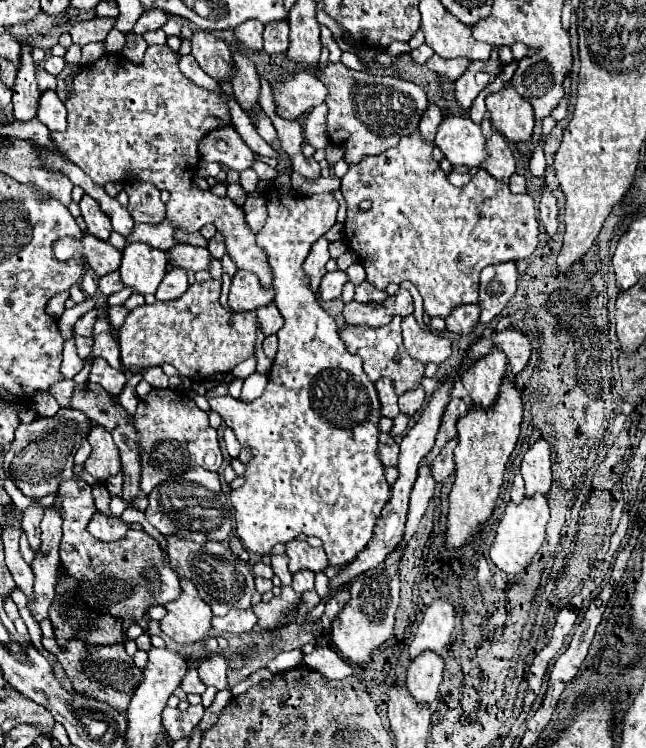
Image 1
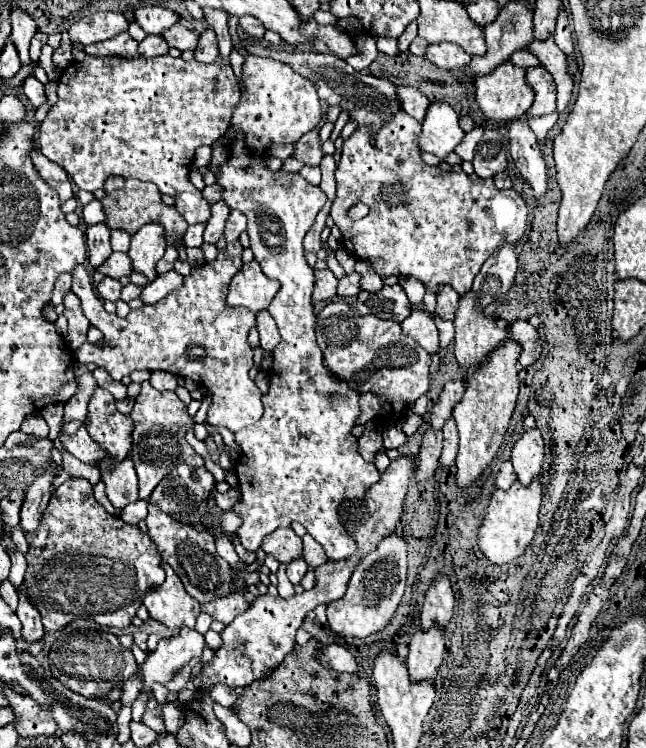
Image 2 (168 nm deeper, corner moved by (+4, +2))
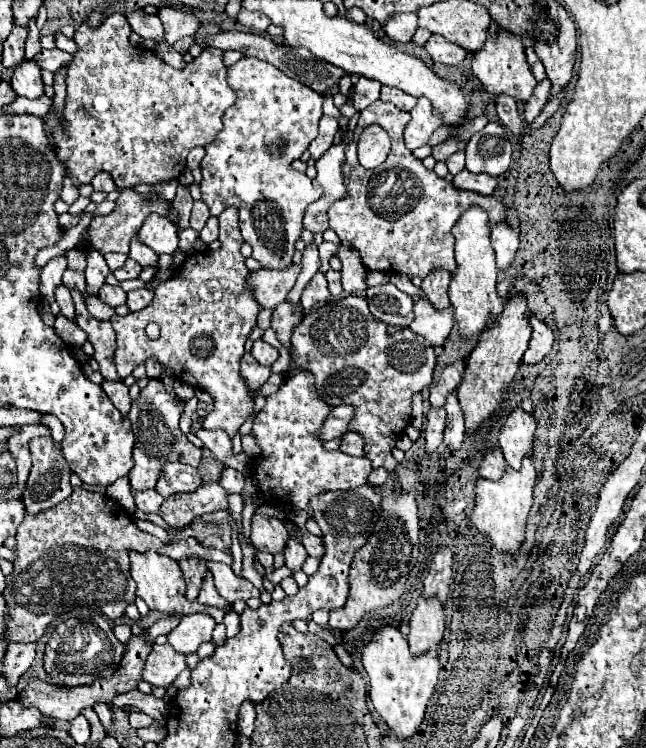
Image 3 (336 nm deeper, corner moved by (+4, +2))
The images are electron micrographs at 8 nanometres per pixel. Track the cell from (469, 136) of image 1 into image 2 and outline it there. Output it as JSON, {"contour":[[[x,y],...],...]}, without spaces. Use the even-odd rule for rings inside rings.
{"contour":[[[430,103],[422,121],[422,133],[418,135],[418,147],[444,159],[462,139],[464,131],[458,125],[456,111],[448,103]]]}

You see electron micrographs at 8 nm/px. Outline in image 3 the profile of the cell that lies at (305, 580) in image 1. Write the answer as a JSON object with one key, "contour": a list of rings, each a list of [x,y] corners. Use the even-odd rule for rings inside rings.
{"contour":[[[290,535],[290,539],[288,539],[288,549],[284,549],[284,557],[286,557],[286,567],[288,567],[292,573],[296,573],[296,571],[302,569],[302,565],[304,565],[304,561],[306,561],[308,553],[306,553],[304,545],[302,545],[300,541],[296,541],[296,539],[292,539],[292,535]]]}

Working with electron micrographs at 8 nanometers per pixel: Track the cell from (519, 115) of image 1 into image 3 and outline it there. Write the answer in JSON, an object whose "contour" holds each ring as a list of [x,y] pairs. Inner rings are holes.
{"contour":[[[500,29],[494,35],[488,35],[484,47],[480,51],[474,53],[472,59],[472,73],[478,77],[478,81],[482,83],[482,89],[494,97],[500,95],[508,95],[516,101],[526,103],[532,97],[532,91],[536,87],[536,79],[526,63],[526,55],[524,55],[524,45],[522,39],[516,35],[508,35],[508,31]]]}

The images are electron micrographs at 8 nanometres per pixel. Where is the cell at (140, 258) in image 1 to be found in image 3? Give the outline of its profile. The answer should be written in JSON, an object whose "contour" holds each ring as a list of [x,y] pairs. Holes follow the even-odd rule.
{"contour":[[[150,215],[138,231],[138,239],[146,243],[154,253],[174,253],[178,249],[178,233],[170,219],[160,215]]]}

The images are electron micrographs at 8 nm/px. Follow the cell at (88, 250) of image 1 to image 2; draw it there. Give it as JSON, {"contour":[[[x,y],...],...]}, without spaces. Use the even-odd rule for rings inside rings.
{"contour":[[[112,253],[102,267],[98,267],[100,273],[112,277],[112,279],[120,279],[124,275],[132,275],[132,259],[126,253]]]}

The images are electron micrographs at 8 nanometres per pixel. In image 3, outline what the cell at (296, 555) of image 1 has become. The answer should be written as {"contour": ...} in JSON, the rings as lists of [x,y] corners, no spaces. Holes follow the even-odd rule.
{"contour":[[[254,515],[252,517],[252,543],[258,551],[268,551],[272,555],[282,553],[286,549],[288,533],[280,519]]]}

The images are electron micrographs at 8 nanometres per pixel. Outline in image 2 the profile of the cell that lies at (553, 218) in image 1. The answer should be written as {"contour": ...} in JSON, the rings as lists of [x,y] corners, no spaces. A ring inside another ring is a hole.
{"contour":[[[526,119],[510,121],[508,131],[510,131],[512,159],[520,169],[522,177],[532,185],[536,199],[540,199],[546,193],[546,163],[538,149],[536,135],[528,127]]]}

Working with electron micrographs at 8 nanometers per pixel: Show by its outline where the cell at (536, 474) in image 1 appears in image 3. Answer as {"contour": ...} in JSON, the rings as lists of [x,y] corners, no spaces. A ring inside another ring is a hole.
{"contour":[[[516,407],[506,423],[502,425],[498,443],[504,453],[506,463],[512,469],[518,469],[524,455],[532,455],[534,451],[534,431],[536,431],[536,421],[530,413],[526,413],[522,407]]]}

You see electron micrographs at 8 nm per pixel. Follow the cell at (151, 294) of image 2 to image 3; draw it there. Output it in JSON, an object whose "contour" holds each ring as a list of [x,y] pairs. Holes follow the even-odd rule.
{"contour":[[[142,287],[142,289],[130,291],[126,303],[128,303],[130,311],[140,311],[140,309],[144,309],[144,307],[152,301],[152,297],[154,297],[154,289],[146,289],[146,287]]]}

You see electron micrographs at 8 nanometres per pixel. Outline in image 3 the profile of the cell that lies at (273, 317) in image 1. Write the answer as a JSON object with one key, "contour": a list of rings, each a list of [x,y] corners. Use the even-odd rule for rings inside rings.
{"contour":[[[258,339],[258,341],[254,341],[254,345],[252,345],[252,355],[258,359],[258,363],[270,367],[270,365],[278,359],[278,349],[272,347],[270,343],[266,343],[264,339]]]}

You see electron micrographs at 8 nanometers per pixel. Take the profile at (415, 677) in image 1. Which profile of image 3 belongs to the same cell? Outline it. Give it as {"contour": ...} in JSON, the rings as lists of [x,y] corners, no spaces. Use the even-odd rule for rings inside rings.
{"contour":[[[420,597],[418,607],[410,619],[410,633],[408,643],[412,655],[436,653],[440,641],[444,637],[444,607],[436,597],[424,599]]]}

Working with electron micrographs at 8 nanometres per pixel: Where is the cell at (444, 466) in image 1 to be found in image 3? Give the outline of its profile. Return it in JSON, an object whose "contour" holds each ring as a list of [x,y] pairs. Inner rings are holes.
{"contour":[[[456,393],[448,395],[448,401],[446,401],[444,409],[448,413],[446,429],[444,429],[444,443],[446,443],[446,447],[456,451],[464,443],[464,415],[462,415],[462,409],[458,405]]]}

